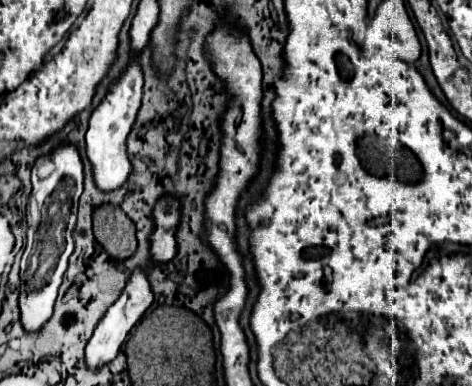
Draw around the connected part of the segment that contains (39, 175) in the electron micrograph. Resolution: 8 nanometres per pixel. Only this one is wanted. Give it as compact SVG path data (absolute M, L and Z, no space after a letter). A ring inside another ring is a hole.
M62 145L52 155L40 157L32 167L32 193L28 197L26 205L26 223L28 223L28 235L26 235L26 247L20 261L20 323L26 333L38 333L54 315L54 303L58 297L58 289L62 285L62 275L68 267L68 257L74 251L72 241L72 229L76 225L76 209L78 209L78 197L82 193L82 161L78 155L78 149L74 145Z

